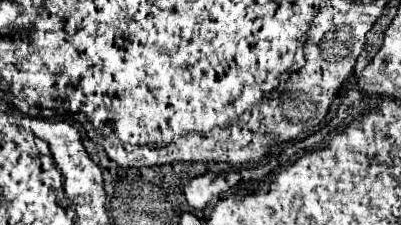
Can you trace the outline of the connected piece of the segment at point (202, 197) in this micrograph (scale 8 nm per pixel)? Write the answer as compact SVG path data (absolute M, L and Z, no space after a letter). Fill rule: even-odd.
M205 173L195 177L189 185L185 185L185 199L189 205L193 205L195 209L205 209L209 201L221 197L225 191L229 191L229 183L225 177L221 175L213 175L213 173Z

